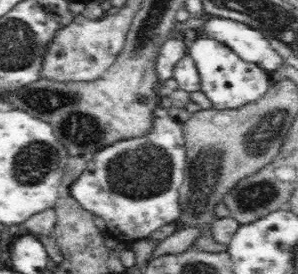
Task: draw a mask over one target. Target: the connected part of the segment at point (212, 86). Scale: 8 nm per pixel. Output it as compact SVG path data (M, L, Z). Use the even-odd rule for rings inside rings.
M206 35L206 38L202 38L200 36L198 40L193 40L187 52L200 74L201 91L212 102L214 109L237 109L261 99L269 91L271 76L267 70L242 60L229 45L216 37Z

